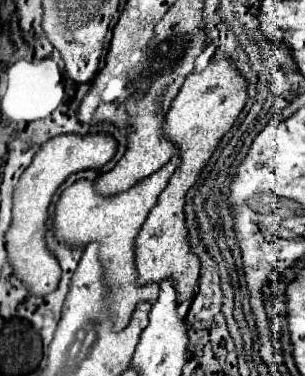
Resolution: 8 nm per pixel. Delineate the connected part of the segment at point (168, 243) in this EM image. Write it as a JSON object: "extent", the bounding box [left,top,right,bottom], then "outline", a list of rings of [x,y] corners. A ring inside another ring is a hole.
{"extent":[135,60,247,304],"outline":[[[211,60],[209,66],[199,74],[189,74],[173,100],[165,122],[161,126],[163,136],[175,144],[179,166],[167,182],[167,188],[159,194],[157,204],[151,208],[145,224],[135,238],[135,268],[137,284],[159,284],[163,280],[173,280],[177,290],[177,304],[191,300],[199,280],[199,260],[189,252],[187,228],[185,228],[185,194],[199,178],[209,156],[217,148],[223,134],[233,126],[235,118],[245,106],[247,82],[235,70],[231,60]]]}

